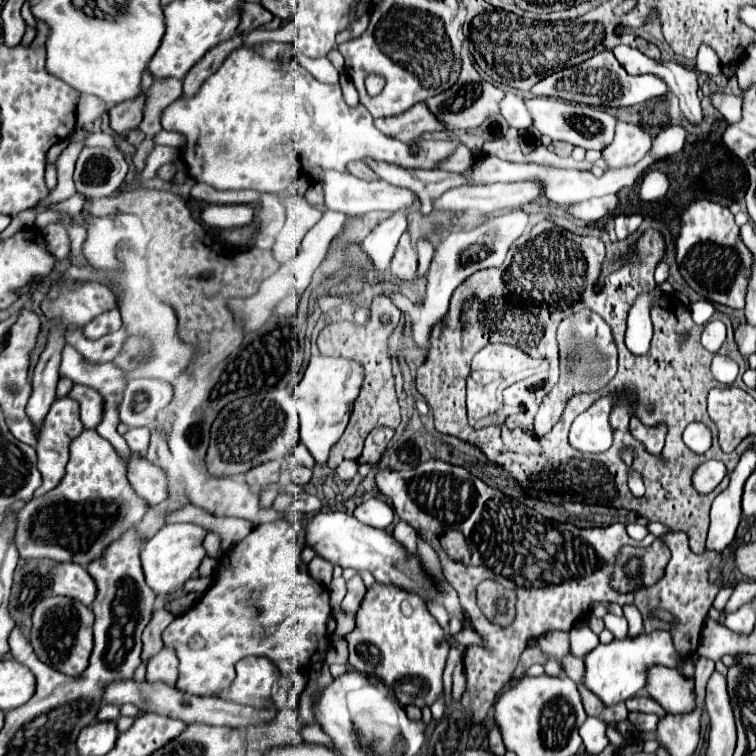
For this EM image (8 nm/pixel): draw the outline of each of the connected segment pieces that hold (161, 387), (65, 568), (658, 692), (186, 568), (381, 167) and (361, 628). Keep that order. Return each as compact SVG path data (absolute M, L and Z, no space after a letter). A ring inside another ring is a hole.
M131 379L121 403L121 423L127 427L151 427L161 409L173 399L173 387L159 379Z
M61 563L55 567L53 593L77 599L85 607L93 607L93 601L97 597L97 587L91 575L87 575L85 567L77 563Z
M653 667L647 677L649 695L667 711L667 713L689 713L695 711L695 683L671 671L667 667Z
M173 523L173 525L163 525L145 545L143 555L141 555L141 565L145 573L147 585L157 593L157 595L171 595L173 591L181 589L189 579L199 575L199 565L203 557L207 555L203 547L207 531L199 525L193 523Z
M365 159L373 171L391 185L407 187L421 197L421 213L429 213L433 203L449 189L467 185L467 177L449 171L403 171L401 167L387 167L385 163L375 163L373 159Z
M373 583L357 611L355 629L345 635L345 641L349 647L349 665L361 673L383 679L401 705L433 705L443 691L441 675L449 645L427 605L419 603L415 595L399 591L399 587Z

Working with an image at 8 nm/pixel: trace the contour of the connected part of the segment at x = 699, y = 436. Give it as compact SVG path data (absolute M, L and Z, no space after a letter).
M689 423L685 433L683 433L683 441L687 443L687 447L691 447L695 453L705 453L709 449L709 441L711 441L711 431L707 425L703 423Z

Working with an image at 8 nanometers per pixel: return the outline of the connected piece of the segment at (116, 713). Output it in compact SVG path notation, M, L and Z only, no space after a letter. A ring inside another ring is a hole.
M109 704L101 706L101 709L99 709L99 713L97 714L97 720L100 721L116 720L120 716L121 716L120 708L118 706Z

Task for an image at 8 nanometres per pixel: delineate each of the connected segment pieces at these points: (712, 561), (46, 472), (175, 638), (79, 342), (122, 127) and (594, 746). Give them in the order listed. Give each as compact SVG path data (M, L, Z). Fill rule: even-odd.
M669 533L667 535L667 545L671 549L671 561L667 565L667 571L665 575L649 589L641 591L639 595L635 595L635 599L631 603L635 603L643 615L643 625L645 625L645 631L655 631L655 629L667 629L671 631L673 639L675 639L675 647L679 647L679 651L683 651L683 655L691 655L695 653L697 645L699 645L699 635L701 635L701 623L705 621L707 617L707 611L717 595L717 591L721 589L721 581L713 587L709 585L707 581L707 573L709 573L709 567L711 565L717 565L719 563L719 555L717 553L701 553L701 555L695 555L689 545L687 545L687 535L685 533ZM653 609L667 609L669 613L673 613L679 621L677 621L677 627L669 627L667 623L661 623L661 621L649 621L647 615L653 611Z
M69 397L57 399L43 419L43 425L39 431L39 443L35 447L37 455L39 455L39 471L43 475L43 483L35 491L35 495L45 495L47 491L51 491L53 487L59 485L59 481L65 475L67 461L69 461L69 445L81 431L83 431L83 423L79 419L79 403L75 399L69 399Z
M279 519L257 525L231 551L221 555L215 583L205 591L195 607L175 617L175 621L163 631L163 647L173 649L179 659L179 681L175 685L179 691L199 697L219 695L233 683L235 663L249 655L269 657L279 669L287 671L287 675L295 671L295 665L299 669L299 661L309 661L311 665L325 661L331 647L331 637L327 633L327 623L331 617L329 591L309 575L307 565L301 561L305 543L307 537L301 525Z
M121 327L119 331L109 333L109 335L105 335L103 339L89 341L89 339L85 339L83 331L79 329L79 331L75 331L75 333L65 331L65 339L67 339L69 345L73 345L73 347L83 355L83 359L85 359L87 363L95 365L95 363L113 361L113 359L119 355L119 351L121 351L121 347L123 347L123 343L125 343L125 339L127 339L127 331Z
M143 97L115 105L113 109L109 109L109 119L111 119L111 129L121 135L127 137L129 131L137 129L141 123L141 115L143 113Z
M587 717L587 721L583 723L583 727L579 727L579 735L583 739L583 745L585 745L587 753L599 755L609 745L607 723L603 723L603 719Z

